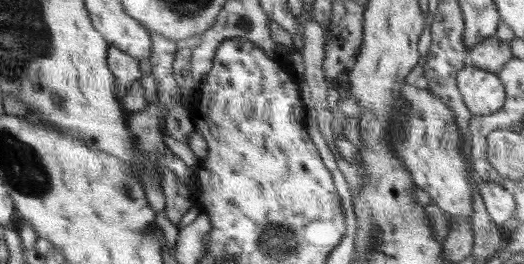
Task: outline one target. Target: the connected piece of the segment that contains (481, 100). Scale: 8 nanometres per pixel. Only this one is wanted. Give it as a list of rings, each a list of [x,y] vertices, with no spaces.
[[[467,64],[457,74],[456,84],[472,116],[490,116],[504,104],[506,91],[494,72]]]

